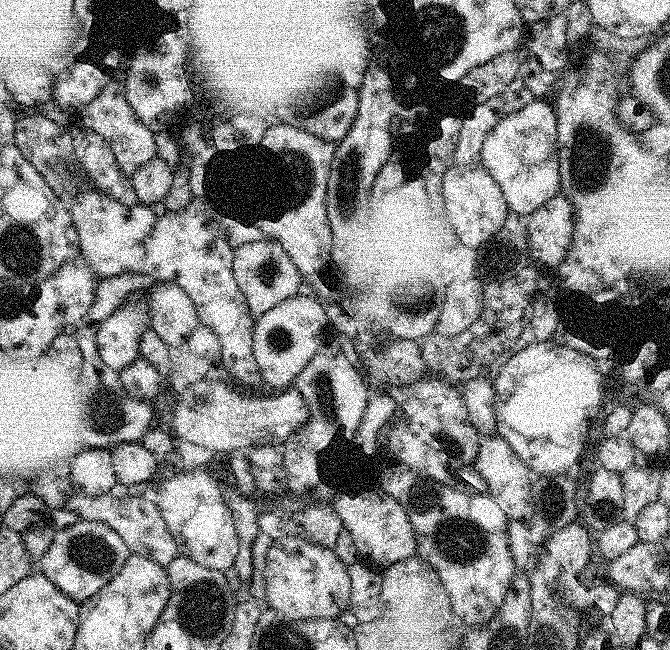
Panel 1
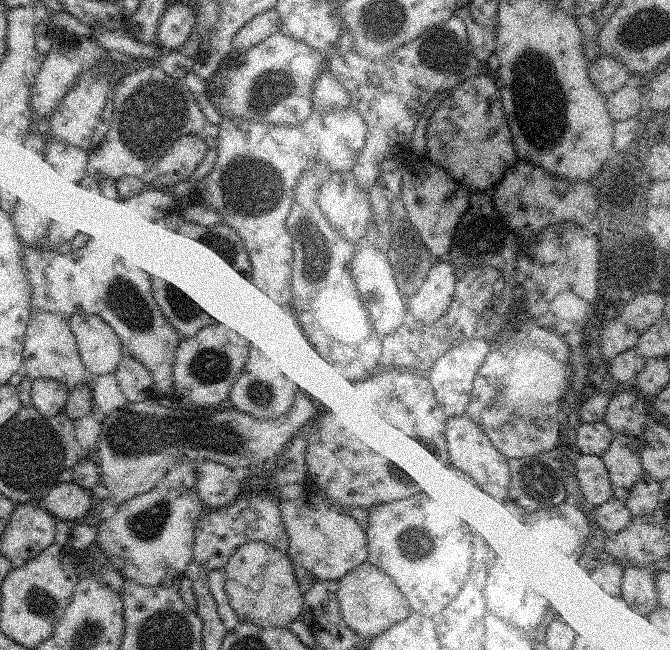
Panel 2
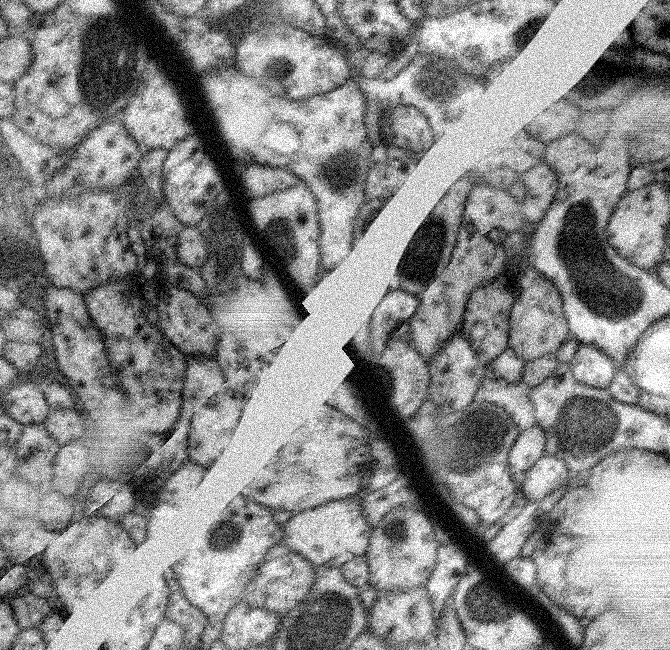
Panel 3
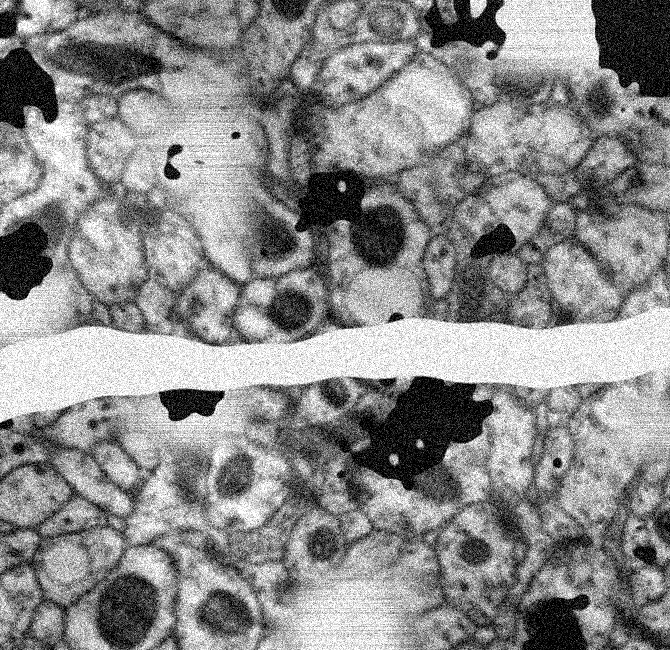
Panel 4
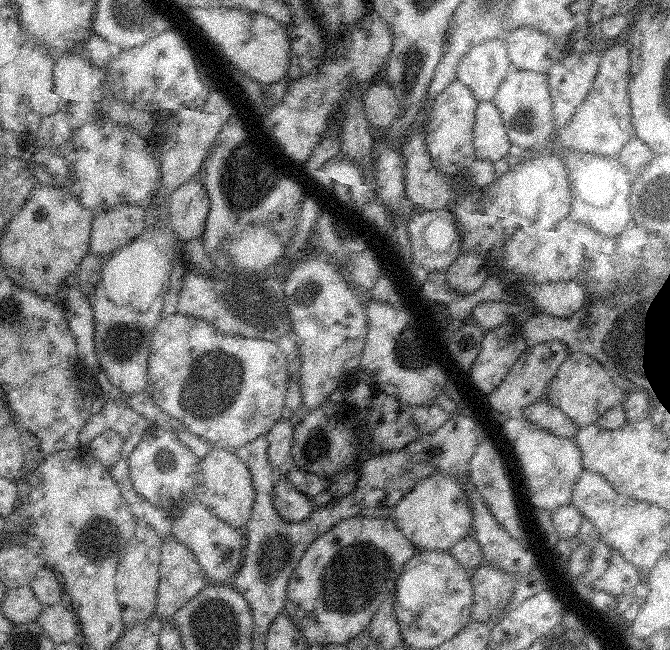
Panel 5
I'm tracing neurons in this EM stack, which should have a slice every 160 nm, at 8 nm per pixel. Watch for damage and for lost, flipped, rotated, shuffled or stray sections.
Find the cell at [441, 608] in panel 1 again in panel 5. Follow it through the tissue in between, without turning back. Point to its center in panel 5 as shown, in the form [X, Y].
[222, 486]

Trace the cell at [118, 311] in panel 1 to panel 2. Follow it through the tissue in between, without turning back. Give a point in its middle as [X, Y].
[49, 398]

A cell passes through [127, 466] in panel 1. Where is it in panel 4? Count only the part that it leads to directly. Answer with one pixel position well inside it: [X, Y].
[120, 469]

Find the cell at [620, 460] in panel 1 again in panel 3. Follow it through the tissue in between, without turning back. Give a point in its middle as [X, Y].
[65, 426]

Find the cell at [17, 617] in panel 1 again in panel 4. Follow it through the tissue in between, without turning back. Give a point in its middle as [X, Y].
[47, 627]

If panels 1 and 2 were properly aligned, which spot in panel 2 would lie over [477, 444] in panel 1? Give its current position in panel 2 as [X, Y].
[456, 445]

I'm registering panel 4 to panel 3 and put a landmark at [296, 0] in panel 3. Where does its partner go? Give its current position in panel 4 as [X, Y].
[349, 17]

